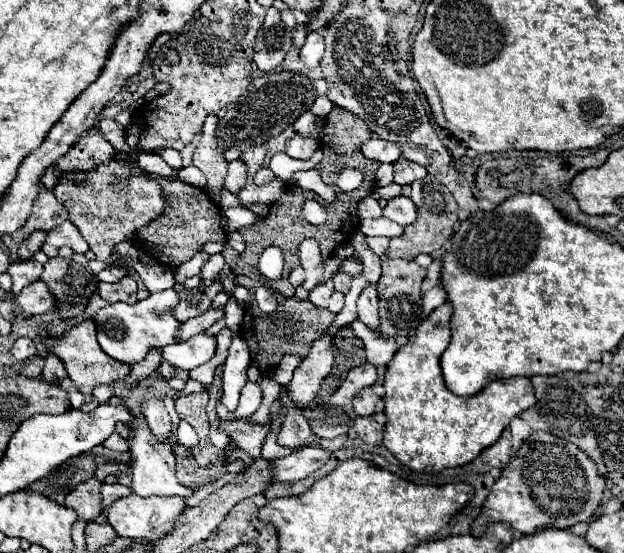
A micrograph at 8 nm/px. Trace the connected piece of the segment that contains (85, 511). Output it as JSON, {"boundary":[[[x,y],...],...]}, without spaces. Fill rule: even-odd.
{"boundary":[[[90,478],[82,484],[78,484],[68,496],[64,506],[72,508],[80,520],[84,522],[94,522],[102,514],[102,504],[100,504],[100,486],[102,482],[96,478]]]}

